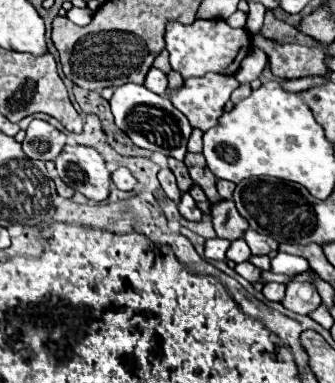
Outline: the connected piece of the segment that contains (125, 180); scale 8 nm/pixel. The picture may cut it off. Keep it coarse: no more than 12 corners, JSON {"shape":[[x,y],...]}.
{"shape":[[120,167],[112,173],[112,183],[122,191],[136,185],[128,169]]}

